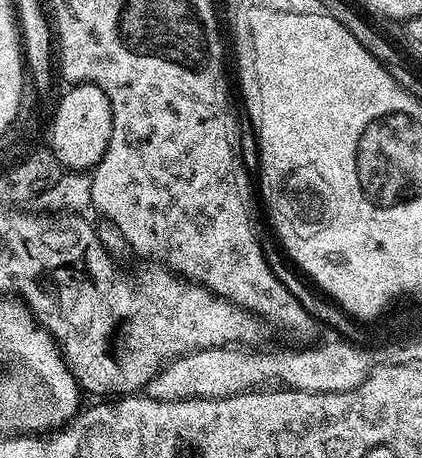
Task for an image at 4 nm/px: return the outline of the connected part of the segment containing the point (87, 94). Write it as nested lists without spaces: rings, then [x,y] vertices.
[[[77,83],[67,88],[68,92],[55,104],[59,110],[56,119],[56,150],[52,153],[61,168],[69,172],[91,172],[100,164],[106,153],[112,132],[110,101],[102,89],[93,83]]]

